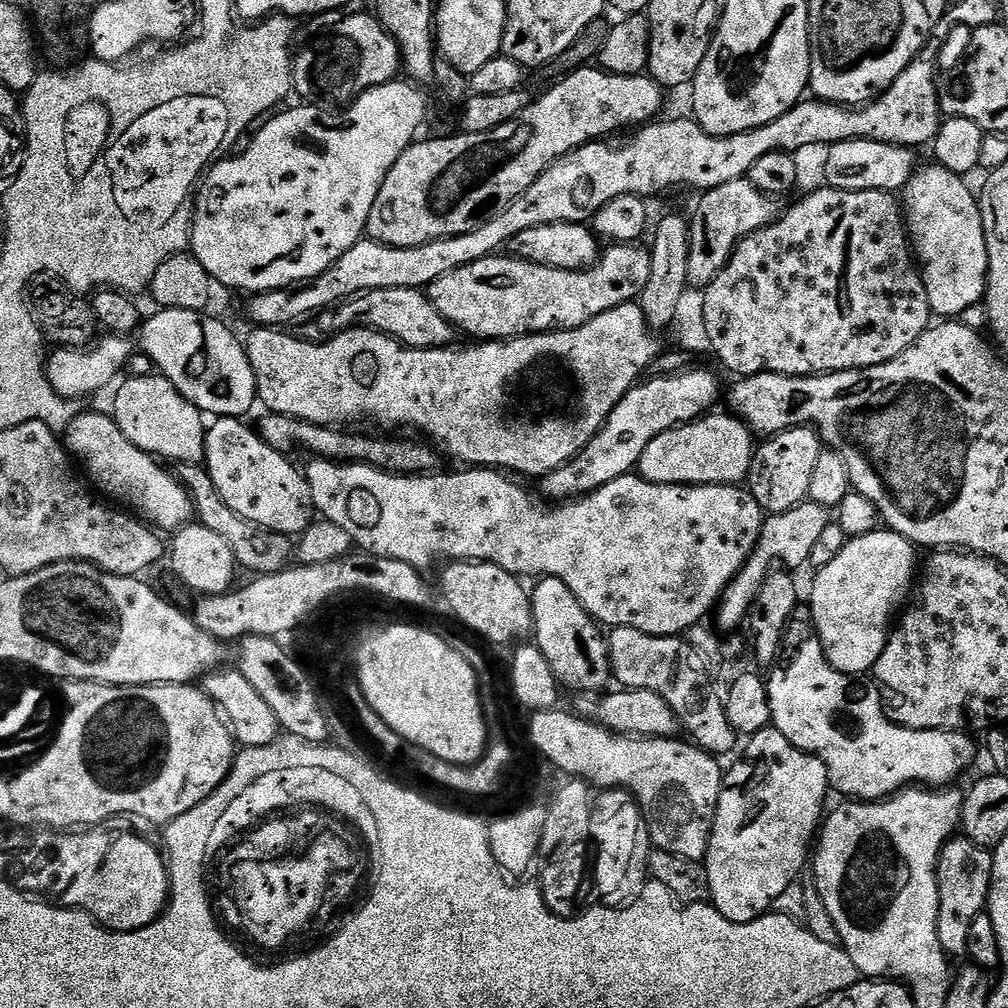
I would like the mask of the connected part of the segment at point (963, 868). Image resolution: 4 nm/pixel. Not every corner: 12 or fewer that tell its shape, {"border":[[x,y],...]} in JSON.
{"border":[[953,838],[936,864],[938,942],[968,951],[992,889],[992,852]]}

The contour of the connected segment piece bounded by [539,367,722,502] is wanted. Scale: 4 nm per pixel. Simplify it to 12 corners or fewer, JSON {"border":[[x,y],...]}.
{"border":[[704,368],[624,395],[586,450],[539,481],[568,502],[629,475],[719,396]]}

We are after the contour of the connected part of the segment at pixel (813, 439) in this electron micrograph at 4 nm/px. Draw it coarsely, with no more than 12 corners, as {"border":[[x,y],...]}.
{"border":[[811,426],[769,436],[746,487],[768,516],[809,503]]}

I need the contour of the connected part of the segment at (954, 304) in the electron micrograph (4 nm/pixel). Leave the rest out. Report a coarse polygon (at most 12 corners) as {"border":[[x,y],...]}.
{"border":[[939,166],[902,190],[933,313],[985,299],[977,193]]}

